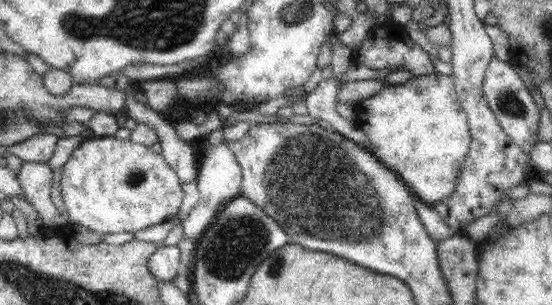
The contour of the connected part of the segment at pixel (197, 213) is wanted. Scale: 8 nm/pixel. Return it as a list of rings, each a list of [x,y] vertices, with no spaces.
[[[225,141],[217,147],[207,149],[200,157],[198,176],[196,177],[200,191],[199,203],[191,210],[182,223],[183,237],[190,239],[194,245],[200,242],[204,231],[212,227],[224,205],[241,195],[242,173],[235,156],[229,152]]]

